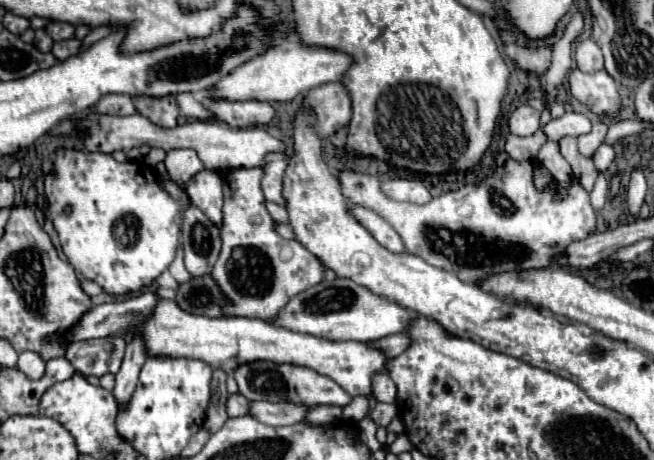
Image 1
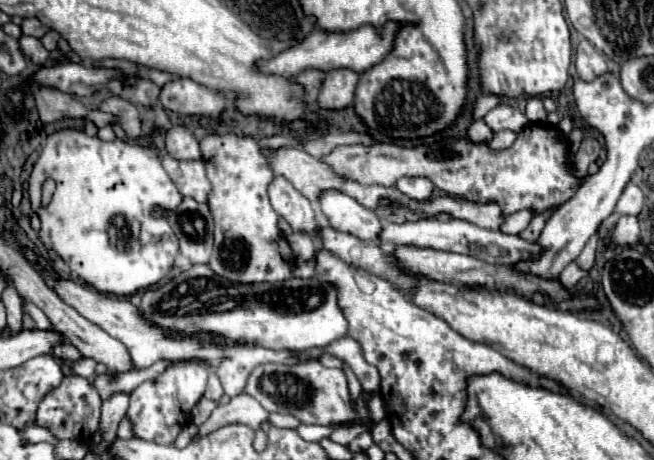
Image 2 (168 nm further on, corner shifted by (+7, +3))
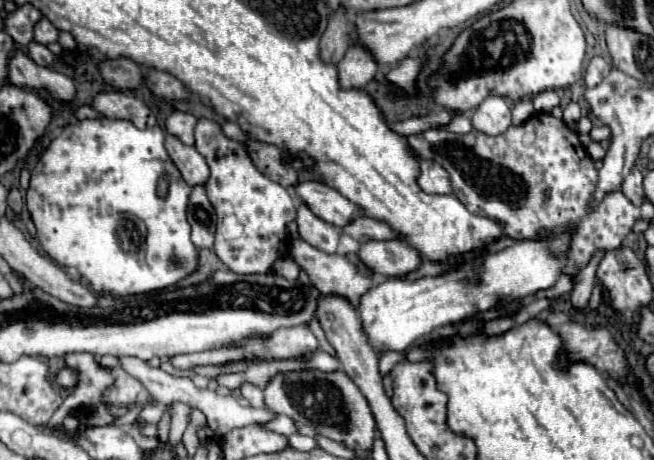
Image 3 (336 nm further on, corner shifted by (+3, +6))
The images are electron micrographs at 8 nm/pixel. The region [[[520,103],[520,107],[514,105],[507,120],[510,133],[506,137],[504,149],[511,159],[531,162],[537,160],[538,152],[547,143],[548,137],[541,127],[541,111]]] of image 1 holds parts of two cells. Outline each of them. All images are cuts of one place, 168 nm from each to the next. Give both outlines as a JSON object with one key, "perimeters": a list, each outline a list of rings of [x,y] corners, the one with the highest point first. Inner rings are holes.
{"perimeters":[[[[520,103],[520,107],[517,107],[518,104],[514,105],[512,114],[507,120],[507,127],[510,133],[527,137],[536,133],[537,129],[542,128],[540,123],[541,111],[534,109],[531,105]]],[[[543,128],[537,129],[536,133],[522,137],[509,133],[506,137],[506,144],[504,149],[511,159],[518,162],[531,162],[537,160],[538,152],[548,141],[546,133]]]]}

